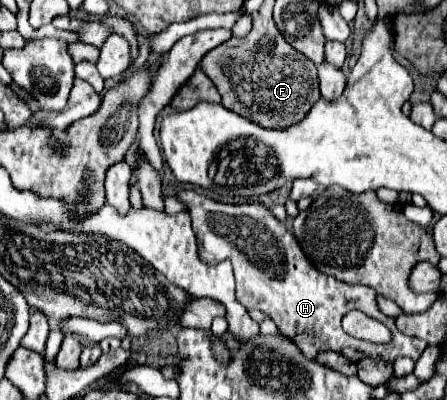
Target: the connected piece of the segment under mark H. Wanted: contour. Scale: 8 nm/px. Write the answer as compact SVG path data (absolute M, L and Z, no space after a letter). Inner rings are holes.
M179 192L177 198L189 208L193 218L201 260L211 266L229 260L235 274L237 300L245 308L257 308L267 314L281 334L293 340L307 358L315 358L319 352L339 352L351 362L363 358L393 362L399 356L419 360L421 352L429 346L425 340L401 334L395 326L395 318L379 312L373 288L343 284L315 270L293 232L263 204L221 204L197 192ZM353 308L383 322L393 332L393 340L389 344L371 344L347 336L341 328L341 320Z

